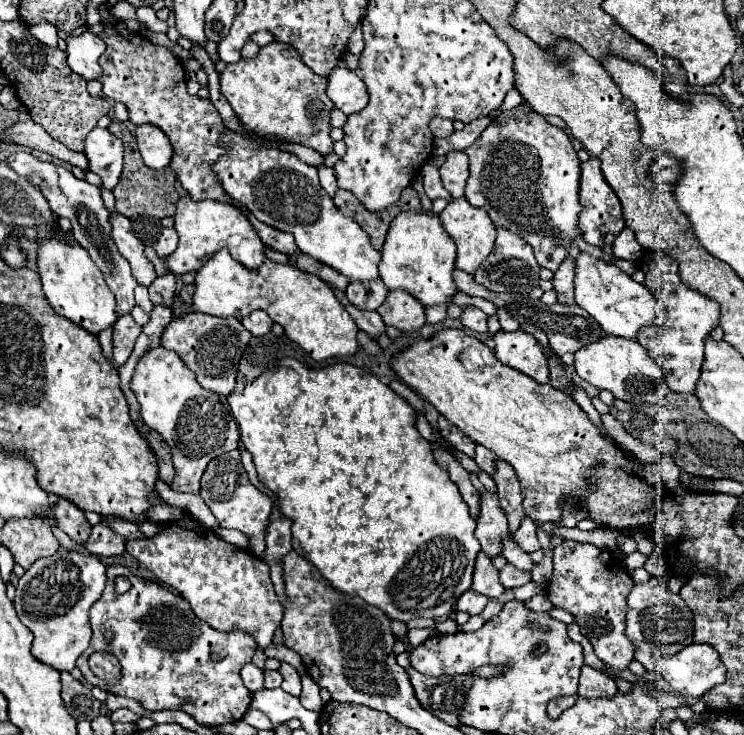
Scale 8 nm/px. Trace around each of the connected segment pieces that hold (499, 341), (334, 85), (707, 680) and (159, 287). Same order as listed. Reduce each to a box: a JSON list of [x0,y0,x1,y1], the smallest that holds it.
[[492,329,548,383],[326,65,368,115],[658,643,726,699],[148,273,176,309]]

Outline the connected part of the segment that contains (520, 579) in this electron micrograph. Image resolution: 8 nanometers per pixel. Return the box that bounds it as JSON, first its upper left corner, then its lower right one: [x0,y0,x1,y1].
[500,563,532,589]

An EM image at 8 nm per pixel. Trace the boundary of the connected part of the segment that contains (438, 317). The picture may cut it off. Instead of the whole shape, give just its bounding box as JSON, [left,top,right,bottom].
[426,303,447,325]

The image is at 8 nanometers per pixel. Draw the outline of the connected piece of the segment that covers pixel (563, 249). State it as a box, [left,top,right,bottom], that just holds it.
[466,103,580,271]

